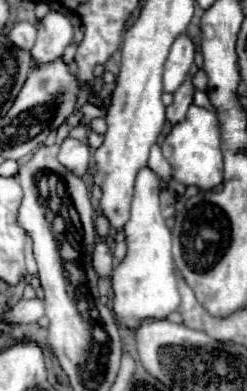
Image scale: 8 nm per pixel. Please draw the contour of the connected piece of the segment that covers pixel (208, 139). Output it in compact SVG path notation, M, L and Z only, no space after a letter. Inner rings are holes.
M190 106L186 118L170 130L170 134L162 144L164 158L170 162L174 170L172 178L186 186L194 184L202 190L208 190L220 184L224 176L224 154L222 154L220 134L222 134L220 120L214 112L208 112L206 108L200 108L200 106Z

